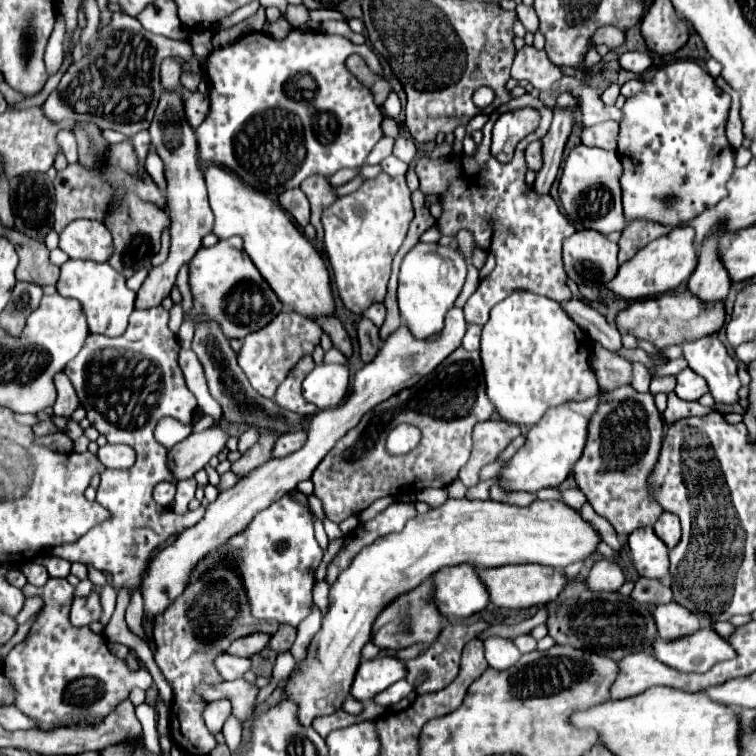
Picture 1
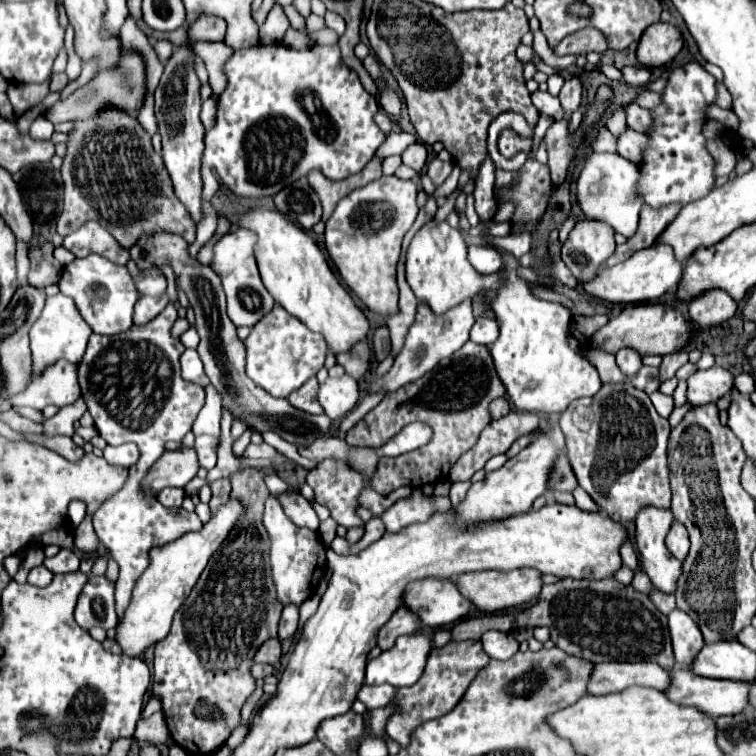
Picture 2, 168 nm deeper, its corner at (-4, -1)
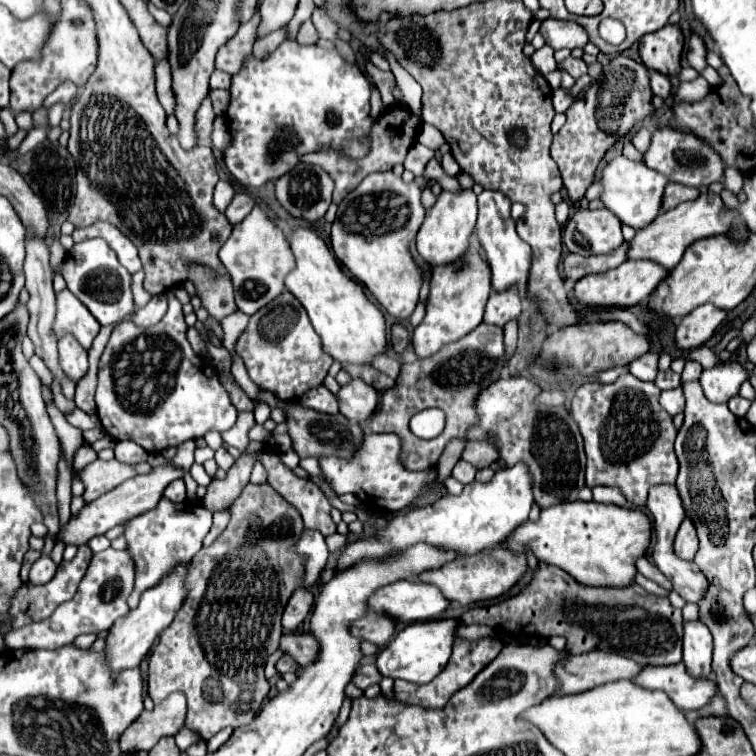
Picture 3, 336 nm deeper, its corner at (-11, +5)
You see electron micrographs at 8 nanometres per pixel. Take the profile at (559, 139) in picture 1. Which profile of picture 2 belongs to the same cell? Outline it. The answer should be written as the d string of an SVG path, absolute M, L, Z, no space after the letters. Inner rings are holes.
M578 77L570 79L564 83L562 91L560 91L560 103L562 103L562 109L564 109L564 121L570 121L572 113L580 107L580 97L582 97L582 83Z

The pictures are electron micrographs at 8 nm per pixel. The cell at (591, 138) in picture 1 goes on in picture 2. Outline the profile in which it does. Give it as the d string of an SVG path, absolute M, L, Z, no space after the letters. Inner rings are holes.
M624 129L616 137L616 151L618 151L618 155L622 155L634 163L640 163L642 161L642 149L644 149L646 141L648 139L644 133L638 133L634 129Z

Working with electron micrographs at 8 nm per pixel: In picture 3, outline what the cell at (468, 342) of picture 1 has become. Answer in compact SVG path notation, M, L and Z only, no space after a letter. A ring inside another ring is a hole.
M491 291L491 297L485 307L485 323L503 327L507 321L517 319L523 309L523 299L515 295L515 291Z

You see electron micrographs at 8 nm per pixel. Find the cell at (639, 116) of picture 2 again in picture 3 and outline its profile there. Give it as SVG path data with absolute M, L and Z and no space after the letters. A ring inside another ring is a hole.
M725 167L725 181L723 181L723 189L731 191L733 195L741 195L741 193L743 193L743 175L739 175L737 169Z

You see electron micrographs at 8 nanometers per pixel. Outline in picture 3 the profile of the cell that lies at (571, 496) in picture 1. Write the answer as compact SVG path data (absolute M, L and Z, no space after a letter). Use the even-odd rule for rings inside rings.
M593 487L593 499L599 503L615 503L621 507L627 507L629 501L625 499L625 495L621 493L619 487Z

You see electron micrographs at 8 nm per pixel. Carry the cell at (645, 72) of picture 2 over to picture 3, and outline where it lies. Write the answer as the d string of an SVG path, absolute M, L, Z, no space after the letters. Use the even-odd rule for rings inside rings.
M651 71L651 89L657 97L667 99L671 95L671 81L665 75L661 75L657 71Z

